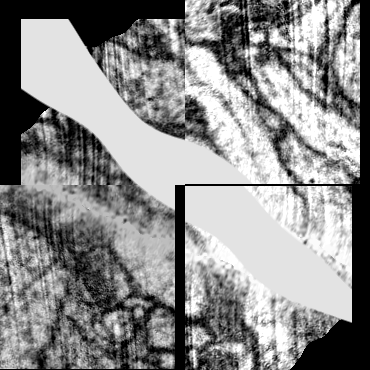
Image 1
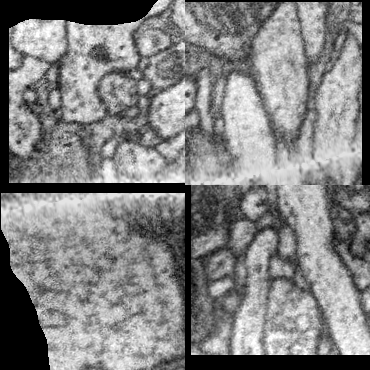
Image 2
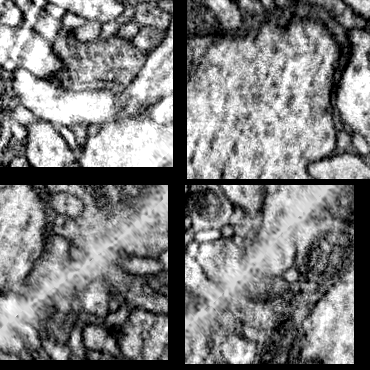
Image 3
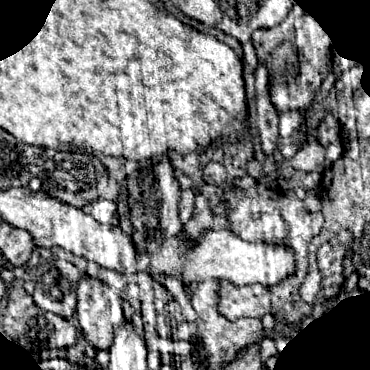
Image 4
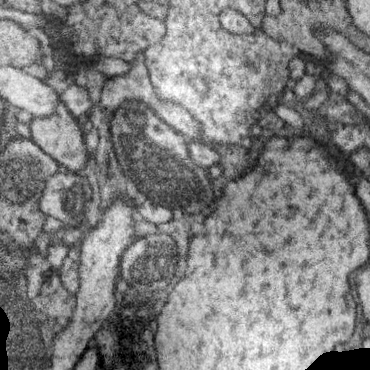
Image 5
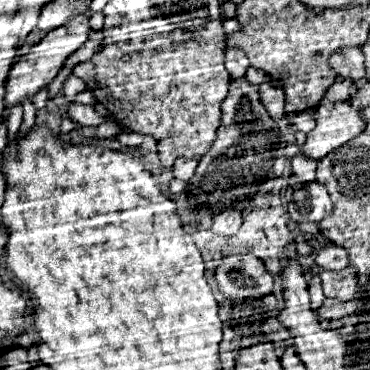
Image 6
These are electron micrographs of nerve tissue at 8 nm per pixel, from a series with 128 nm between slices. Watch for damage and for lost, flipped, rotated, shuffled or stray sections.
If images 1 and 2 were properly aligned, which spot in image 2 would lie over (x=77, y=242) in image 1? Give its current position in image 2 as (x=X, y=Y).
(x=180, y=254)

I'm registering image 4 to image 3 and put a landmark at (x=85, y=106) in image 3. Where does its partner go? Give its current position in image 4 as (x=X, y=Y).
(x=157, y=308)

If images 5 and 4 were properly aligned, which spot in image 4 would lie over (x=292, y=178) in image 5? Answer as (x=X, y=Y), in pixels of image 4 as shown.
(x=221, y=127)

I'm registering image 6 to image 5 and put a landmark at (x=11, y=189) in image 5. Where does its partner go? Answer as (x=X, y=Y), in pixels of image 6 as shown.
(x=369, y=194)

